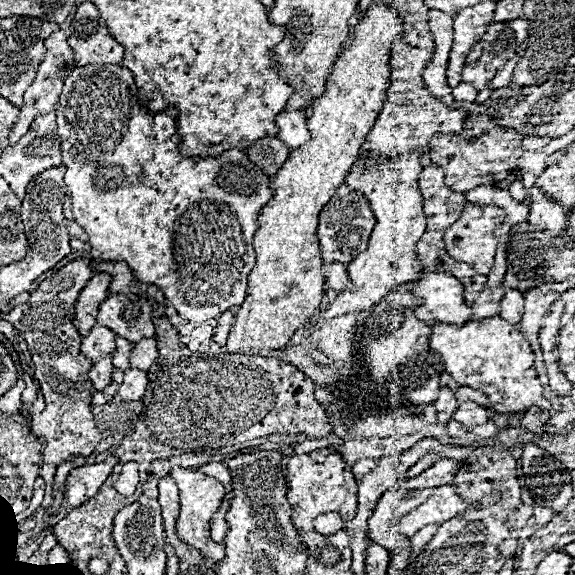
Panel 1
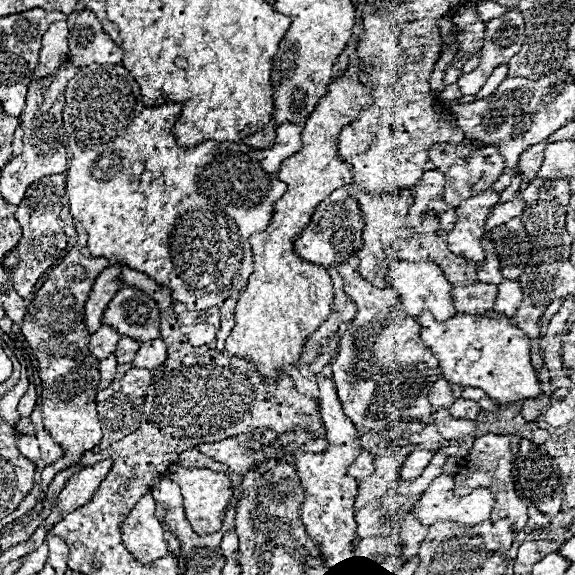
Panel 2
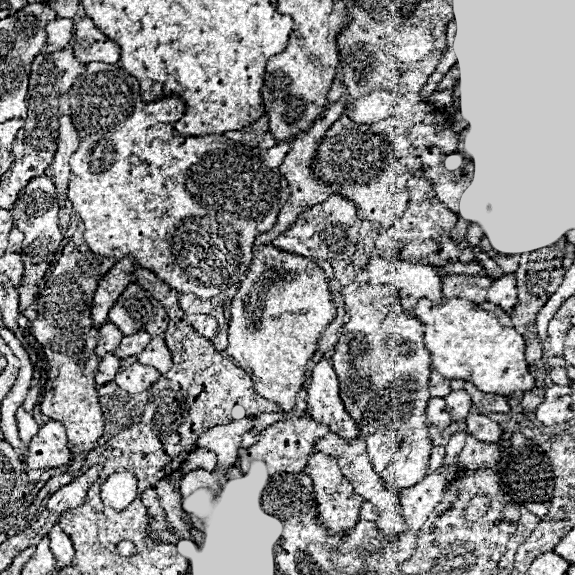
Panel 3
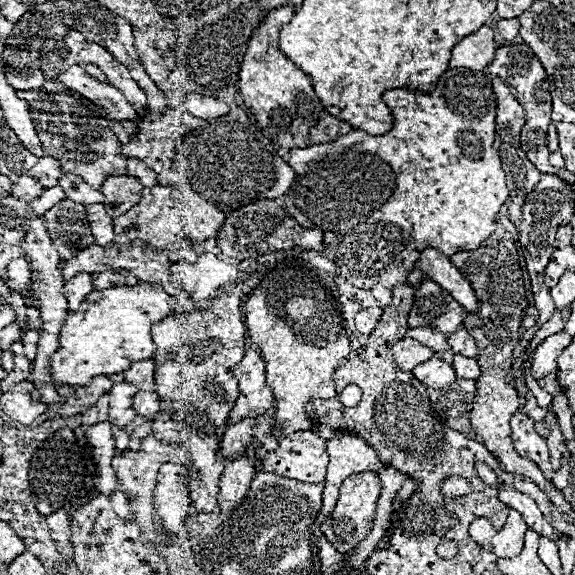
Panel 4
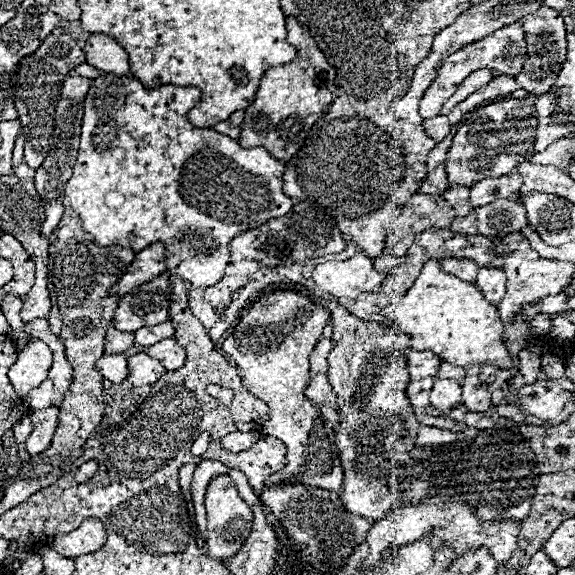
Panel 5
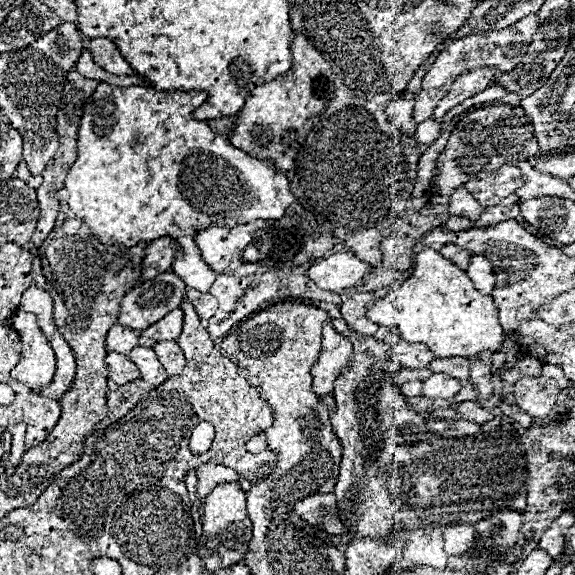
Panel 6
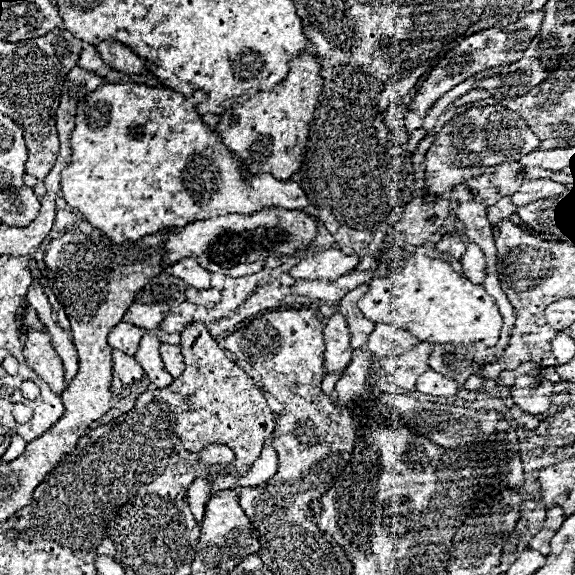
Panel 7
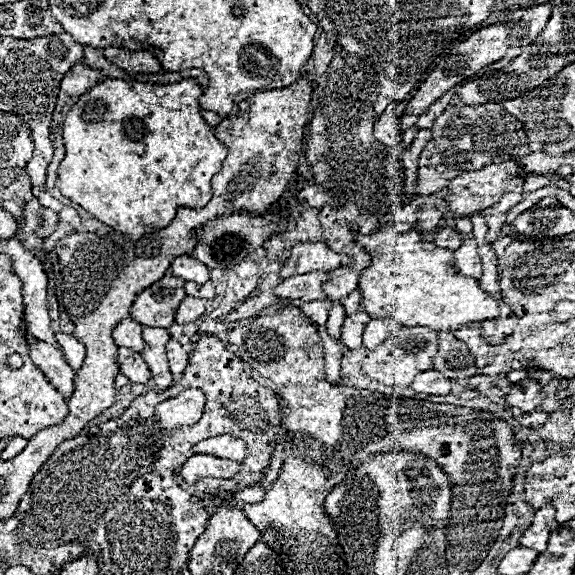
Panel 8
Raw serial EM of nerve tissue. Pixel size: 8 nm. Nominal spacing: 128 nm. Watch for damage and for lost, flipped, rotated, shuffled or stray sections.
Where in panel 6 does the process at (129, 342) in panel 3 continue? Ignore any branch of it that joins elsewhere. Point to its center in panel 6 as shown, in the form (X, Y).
(169, 329)

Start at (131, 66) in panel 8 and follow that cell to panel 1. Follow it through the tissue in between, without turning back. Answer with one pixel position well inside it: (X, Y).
(90, 38)

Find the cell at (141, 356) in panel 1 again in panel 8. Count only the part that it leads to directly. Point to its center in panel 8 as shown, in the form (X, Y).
(178, 357)

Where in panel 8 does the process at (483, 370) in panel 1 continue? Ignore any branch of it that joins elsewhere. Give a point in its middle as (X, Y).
(411, 280)

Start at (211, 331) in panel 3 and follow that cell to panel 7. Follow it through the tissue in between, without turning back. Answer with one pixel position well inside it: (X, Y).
(203, 298)

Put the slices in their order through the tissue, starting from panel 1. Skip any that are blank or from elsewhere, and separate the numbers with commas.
1, 2, 3, 4, 5, 6, 7, 8

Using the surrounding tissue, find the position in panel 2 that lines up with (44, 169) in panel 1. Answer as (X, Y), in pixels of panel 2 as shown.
(44, 169)

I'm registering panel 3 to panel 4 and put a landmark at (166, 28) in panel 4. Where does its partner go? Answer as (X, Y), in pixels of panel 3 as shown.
(408, 28)

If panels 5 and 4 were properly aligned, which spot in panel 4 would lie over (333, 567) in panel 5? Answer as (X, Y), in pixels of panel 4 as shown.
(241, 567)

